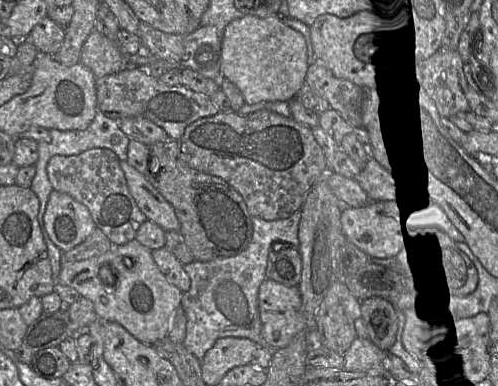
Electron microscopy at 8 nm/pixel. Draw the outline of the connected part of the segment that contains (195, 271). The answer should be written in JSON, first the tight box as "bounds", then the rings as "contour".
{"bounds":[181,211,300,360],"contour":[[[300,211],[286,219],[273,221],[253,216],[253,236],[246,250],[232,257],[221,257],[207,262],[194,260],[184,265],[191,286],[181,299],[181,307],[187,318],[186,335],[182,343],[190,353],[202,360],[215,342],[224,337],[247,338],[259,346],[268,347],[261,333],[259,287],[267,279],[268,256],[275,242],[283,242],[298,250],[300,218]]]}

